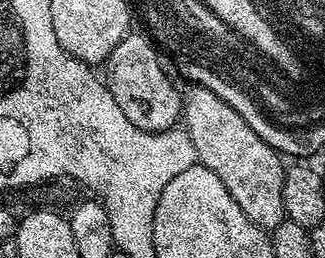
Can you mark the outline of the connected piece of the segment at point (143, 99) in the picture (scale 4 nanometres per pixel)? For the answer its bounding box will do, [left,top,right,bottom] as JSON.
[105,33,183,130]

